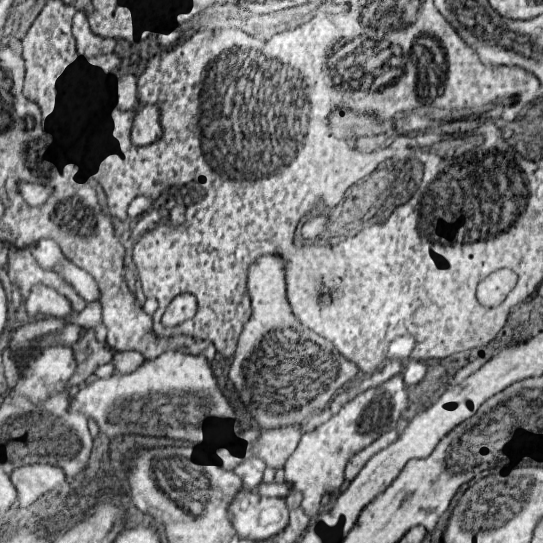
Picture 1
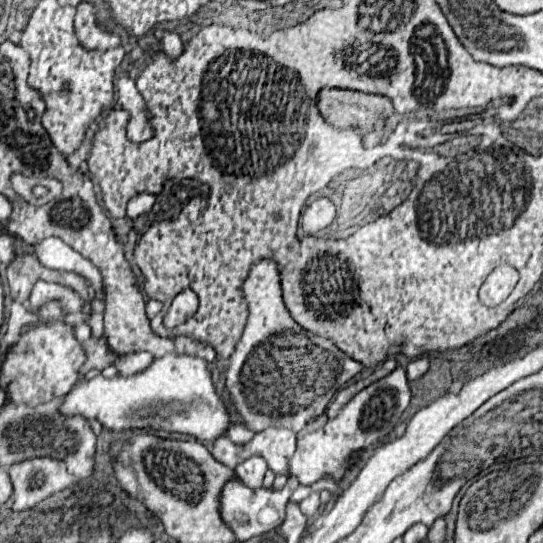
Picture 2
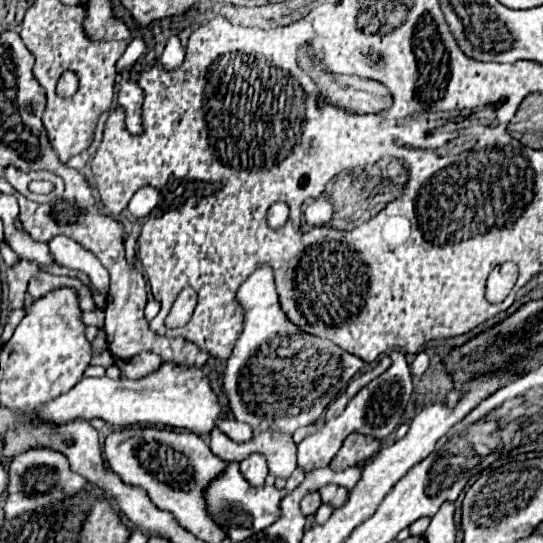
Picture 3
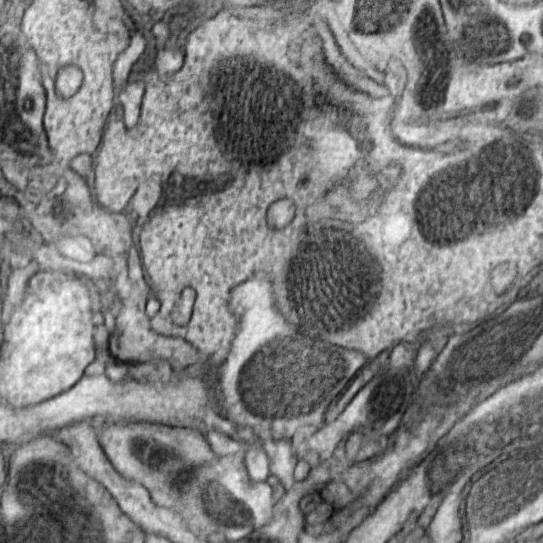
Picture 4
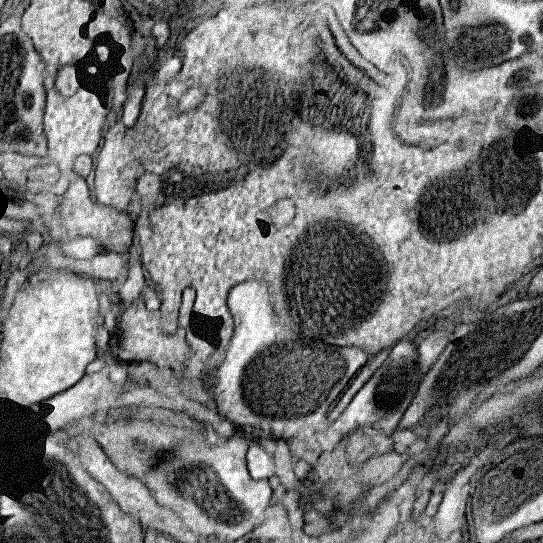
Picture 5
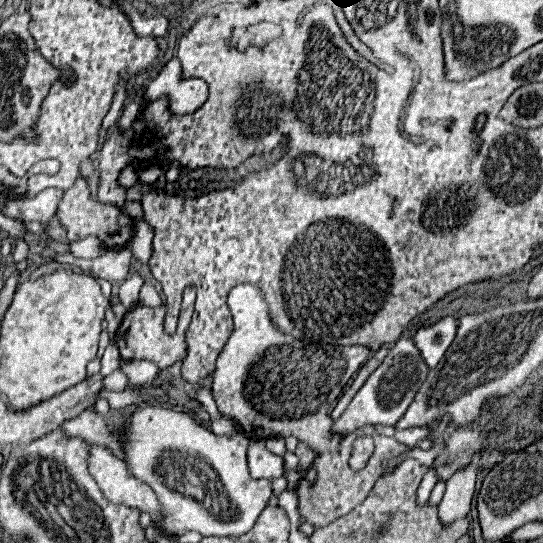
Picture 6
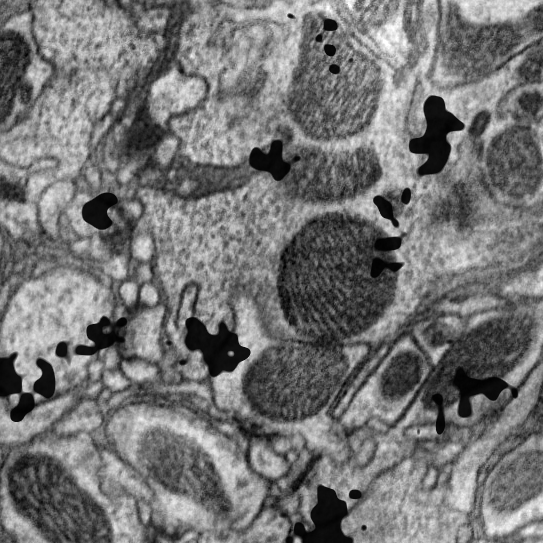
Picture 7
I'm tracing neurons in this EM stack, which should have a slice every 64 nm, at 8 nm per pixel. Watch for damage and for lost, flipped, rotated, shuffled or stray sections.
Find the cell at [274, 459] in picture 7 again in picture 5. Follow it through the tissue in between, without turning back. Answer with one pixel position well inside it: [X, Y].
[261, 465]

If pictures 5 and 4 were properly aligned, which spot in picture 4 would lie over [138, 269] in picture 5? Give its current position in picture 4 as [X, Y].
[138, 269]

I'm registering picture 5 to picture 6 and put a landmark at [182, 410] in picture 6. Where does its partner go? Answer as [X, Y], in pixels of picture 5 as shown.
[182, 410]

